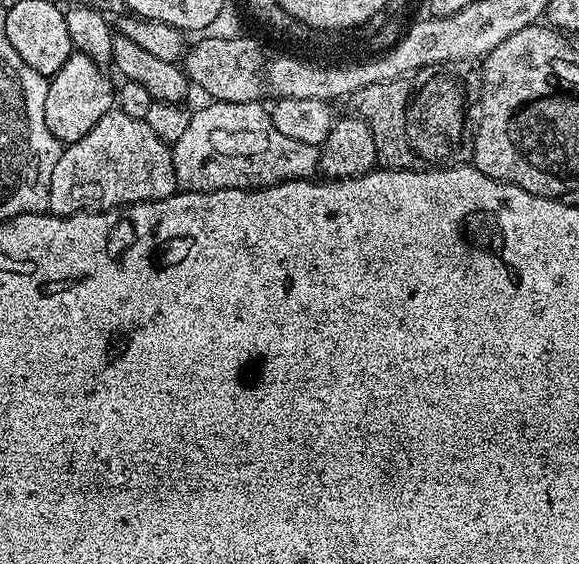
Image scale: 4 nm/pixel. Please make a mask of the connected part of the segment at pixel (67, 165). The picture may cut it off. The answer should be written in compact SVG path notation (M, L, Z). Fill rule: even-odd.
M113 109L106 113L106 117L102 117L102 121L98 121L98 125L94 125L94 129L90 129L90 133L86 133L86 137L82 137L76 143L67 144L67 146L57 154L54 163L54 173L50 177L50 201L48 202L48 211L53 215L76 215L80 211L110 211L118 207L128 207L132 203L149 203L150 201L165 199L166 197L176 194L177 190L171 146L164 143L162 139L154 133L154 129L150 129L150 125L144 123L143 119L126 117L126 113Z

